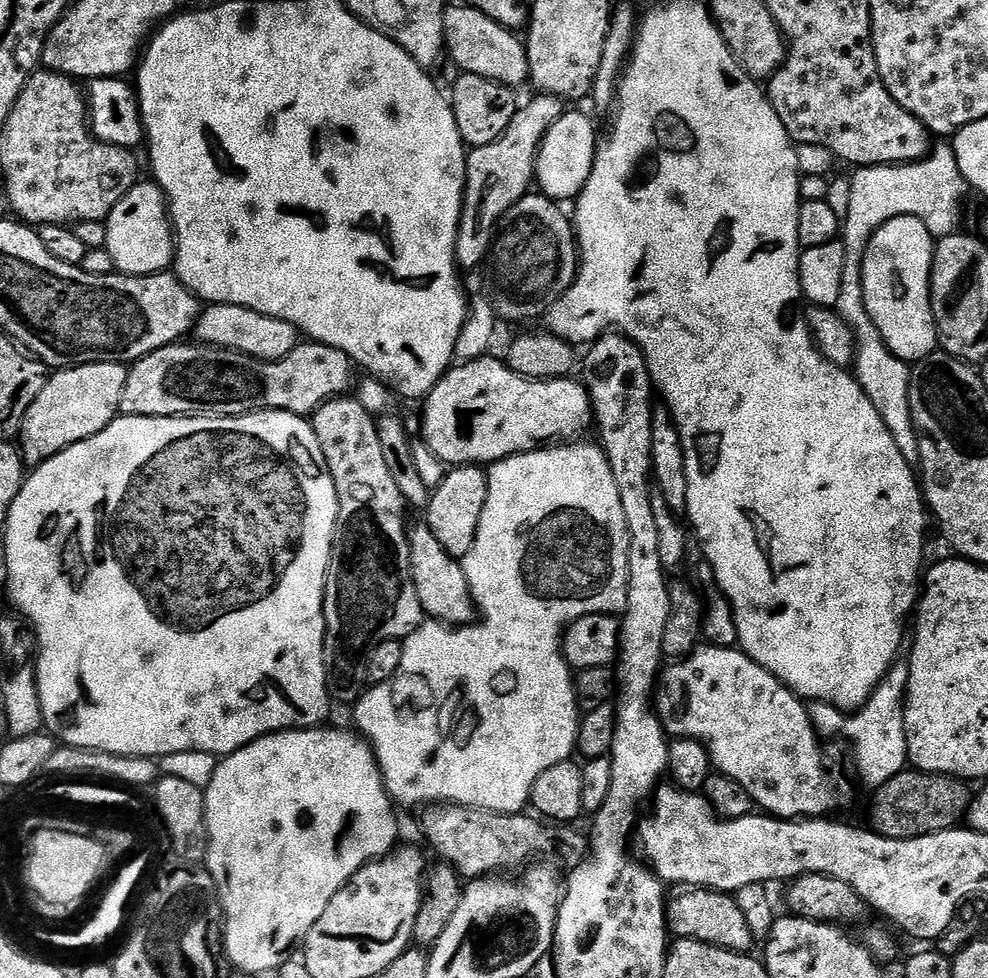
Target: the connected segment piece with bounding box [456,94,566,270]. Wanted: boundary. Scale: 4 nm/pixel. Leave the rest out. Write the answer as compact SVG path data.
M536 94L533 97L529 104L521 103L517 107L514 118L510 118L510 126L506 126L499 138L467 153L468 173L464 187L464 209L460 215L460 230L456 239L456 263L461 269L476 268L487 256L489 259L500 221L522 197L529 195L531 188L528 187L533 187L536 178L536 155L540 152L540 143L544 140L544 135L566 111L565 101L559 100L557 96Z

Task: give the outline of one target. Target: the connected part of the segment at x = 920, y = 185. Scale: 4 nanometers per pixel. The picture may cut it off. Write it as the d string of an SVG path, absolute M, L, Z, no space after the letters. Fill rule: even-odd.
M935 145L923 160L912 164L865 165L855 169L848 192L846 210L842 216L842 243L846 250L846 270L842 274L842 290L834 311L852 327L856 337L854 375L862 390L874 402L878 414L886 422L898 450L913 466L920 463L920 433L914 426L910 410L910 382L912 368L888 349L878 334L878 326L866 310L866 298L862 286L862 266L866 246L870 238L890 218L916 217L930 230L934 238L955 236L961 231L963 222L962 202L968 191L968 183L958 166L955 149L951 146Z

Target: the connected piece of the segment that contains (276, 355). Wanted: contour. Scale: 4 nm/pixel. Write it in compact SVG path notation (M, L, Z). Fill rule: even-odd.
M208 304L207 307L197 315L194 325L194 336L201 344L208 344L211 348L235 348L236 351L253 356L259 360L281 360L286 358L296 349L298 333L296 328L285 320L270 318L261 312L255 312L242 306L230 306L229 304Z

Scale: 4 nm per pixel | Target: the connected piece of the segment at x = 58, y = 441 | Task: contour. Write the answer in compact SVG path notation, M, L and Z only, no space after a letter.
M102 362L101 364L78 364L74 368L62 368L53 371L48 377L46 386L42 386L42 394L30 402L30 410L26 410L26 418L18 433L18 447L24 457L25 465L35 466L54 458L62 450L106 430L117 416L121 415L120 403L122 390L126 390L128 368L123 363Z

